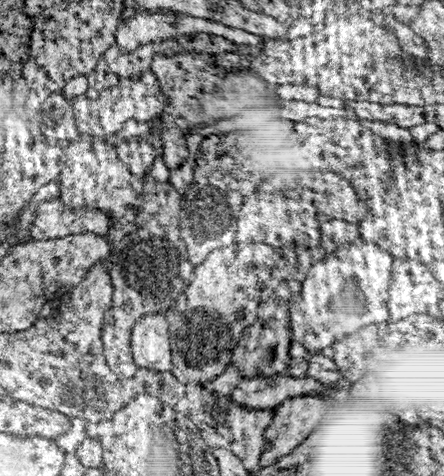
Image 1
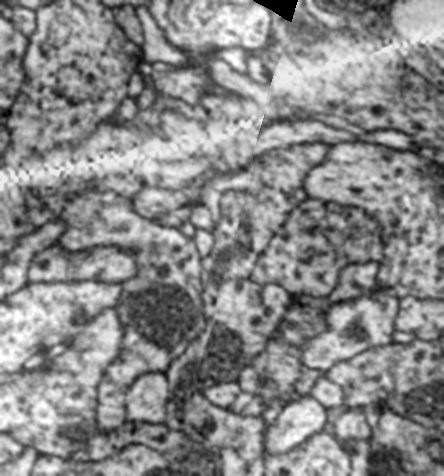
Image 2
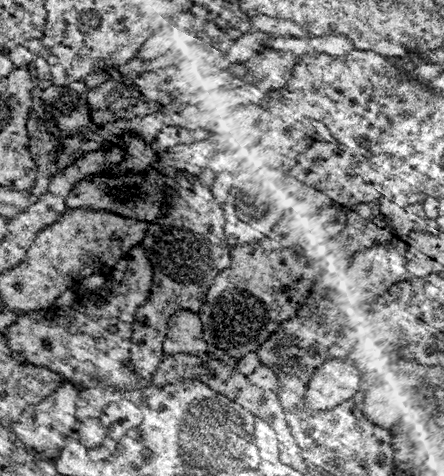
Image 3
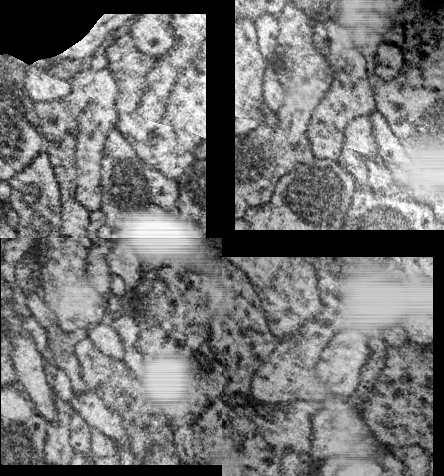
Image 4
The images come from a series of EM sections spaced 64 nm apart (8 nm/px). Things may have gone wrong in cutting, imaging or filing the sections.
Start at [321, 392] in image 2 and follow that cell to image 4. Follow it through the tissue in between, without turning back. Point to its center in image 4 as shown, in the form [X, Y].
[395, 336]

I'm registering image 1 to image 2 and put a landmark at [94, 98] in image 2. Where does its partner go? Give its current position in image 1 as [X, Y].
[91, 38]

